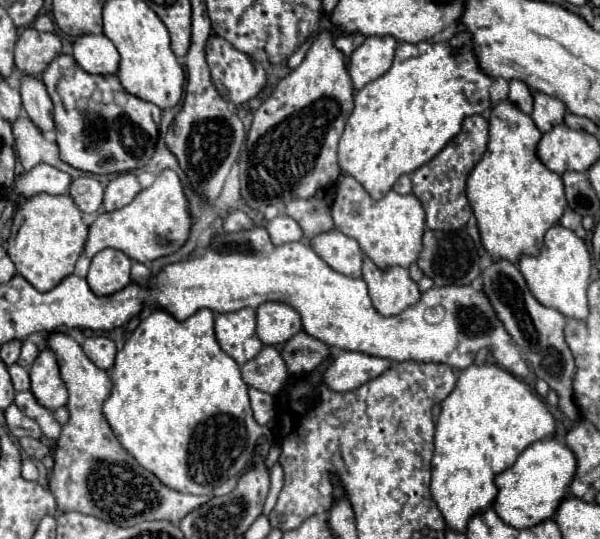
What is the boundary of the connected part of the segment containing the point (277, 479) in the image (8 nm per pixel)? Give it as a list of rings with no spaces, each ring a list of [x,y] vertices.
[[[275,463],[271,469],[271,489],[269,489],[269,495],[267,495],[267,501],[263,507],[263,515],[269,515],[271,509],[275,507],[275,501],[277,501],[281,487],[283,487],[283,471],[281,471],[281,465]]]

